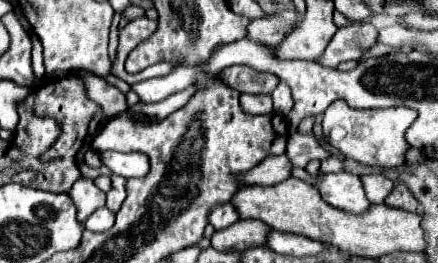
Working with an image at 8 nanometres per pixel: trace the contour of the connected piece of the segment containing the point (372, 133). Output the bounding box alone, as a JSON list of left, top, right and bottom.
[324,101,418,167]

